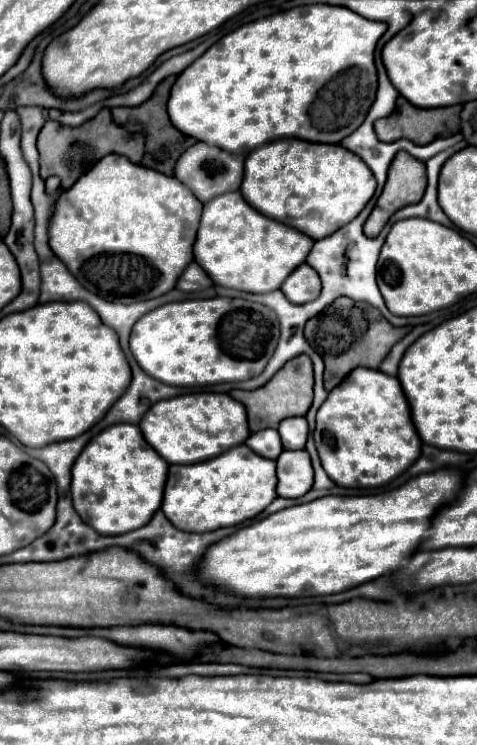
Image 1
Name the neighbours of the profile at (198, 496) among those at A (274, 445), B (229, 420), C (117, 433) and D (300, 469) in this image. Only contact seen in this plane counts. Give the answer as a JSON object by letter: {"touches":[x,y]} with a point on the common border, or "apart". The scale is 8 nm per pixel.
{"A":{"touches":[258,453]},"B":{"touches":[208,458]},"C":{"touches":[163,486]},"D":{"touches":[276,477]}}

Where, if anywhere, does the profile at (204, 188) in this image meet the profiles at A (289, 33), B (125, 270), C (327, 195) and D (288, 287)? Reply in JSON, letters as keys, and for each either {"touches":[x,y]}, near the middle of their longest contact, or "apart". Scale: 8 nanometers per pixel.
{"A":{"touches":[219,147]},"B":{"touches":[188,189]},"C":{"touches":[243,174]},"D":"apart"}

